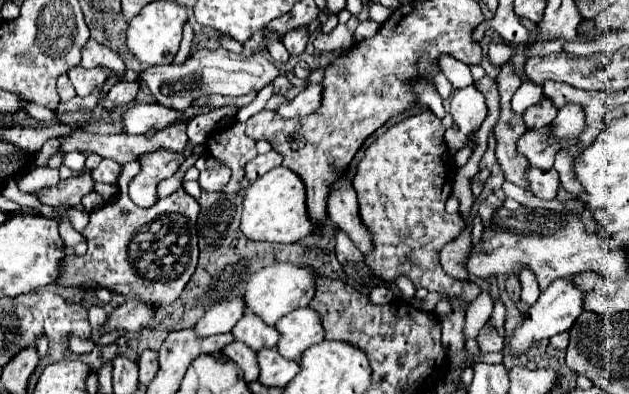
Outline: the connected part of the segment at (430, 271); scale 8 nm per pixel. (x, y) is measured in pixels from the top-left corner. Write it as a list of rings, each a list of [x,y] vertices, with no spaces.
[[[423,109],[389,127],[367,147],[353,179],[359,197],[359,217],[373,239],[373,247],[363,259],[371,275],[385,283],[407,277],[415,287],[441,291],[447,297],[459,295],[469,303],[479,295],[479,285],[447,275],[439,263],[443,245],[457,239],[465,227],[459,213],[447,215],[445,211],[457,169],[443,133],[441,119],[431,109]]]

